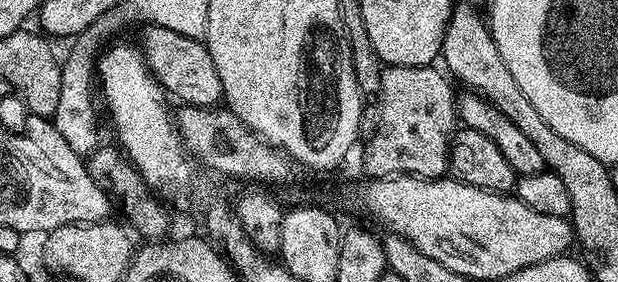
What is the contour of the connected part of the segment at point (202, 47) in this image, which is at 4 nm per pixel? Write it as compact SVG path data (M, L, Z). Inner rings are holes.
M145 25L142 32L142 53L148 61L148 69L175 101L177 98L177 103L213 108L221 105L224 97L222 80L218 80L218 68L214 68L214 60L203 41L190 39L189 36L179 35L170 28L154 25Z

